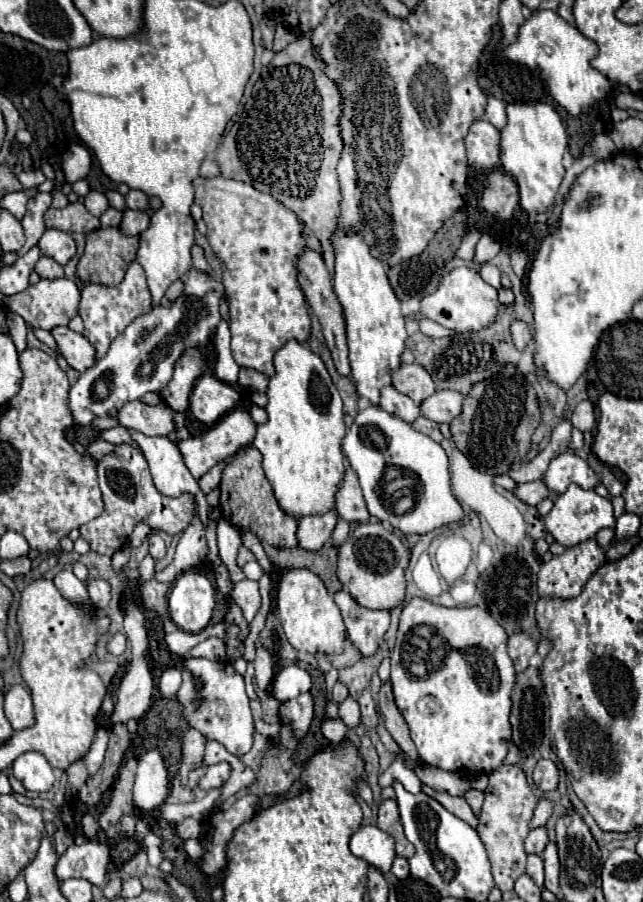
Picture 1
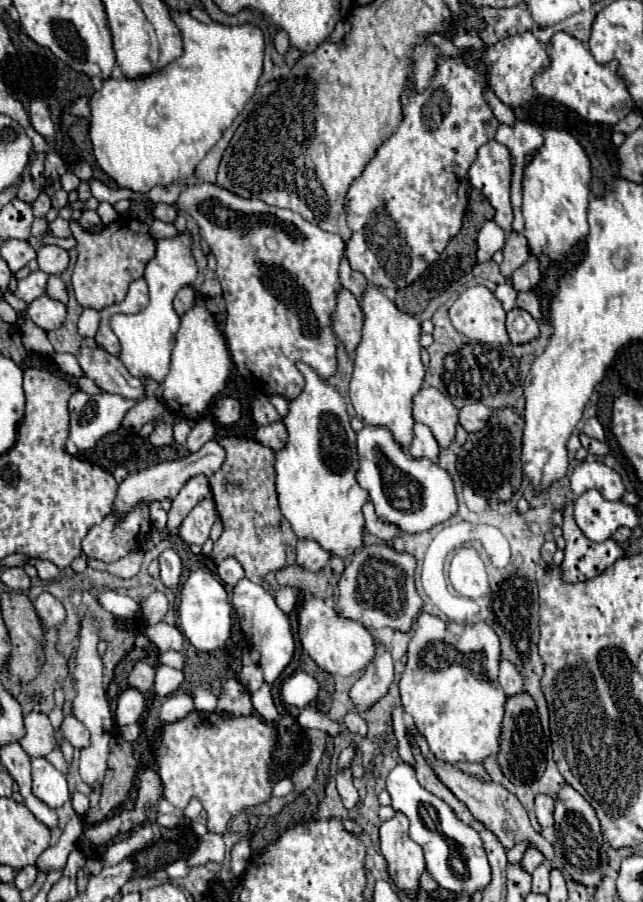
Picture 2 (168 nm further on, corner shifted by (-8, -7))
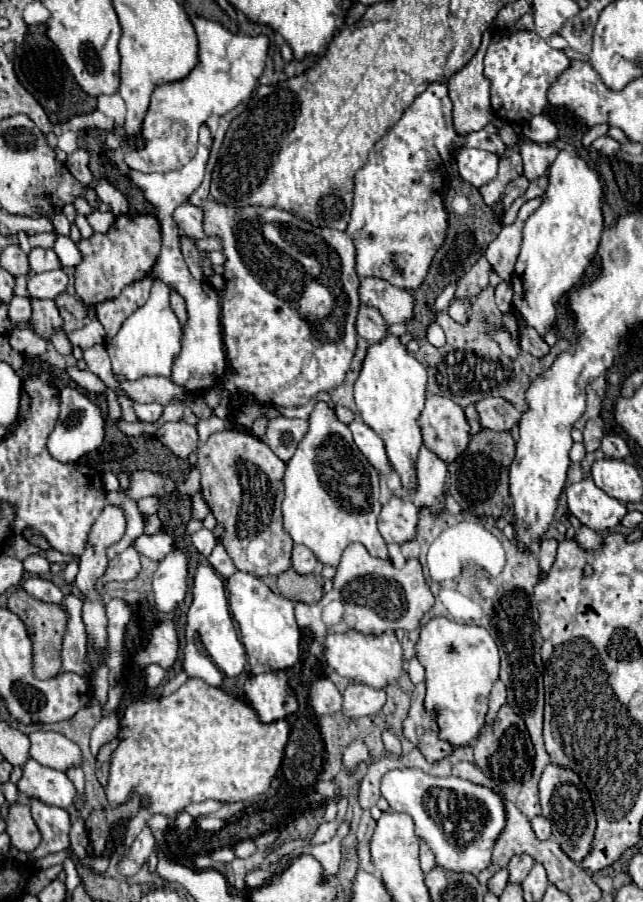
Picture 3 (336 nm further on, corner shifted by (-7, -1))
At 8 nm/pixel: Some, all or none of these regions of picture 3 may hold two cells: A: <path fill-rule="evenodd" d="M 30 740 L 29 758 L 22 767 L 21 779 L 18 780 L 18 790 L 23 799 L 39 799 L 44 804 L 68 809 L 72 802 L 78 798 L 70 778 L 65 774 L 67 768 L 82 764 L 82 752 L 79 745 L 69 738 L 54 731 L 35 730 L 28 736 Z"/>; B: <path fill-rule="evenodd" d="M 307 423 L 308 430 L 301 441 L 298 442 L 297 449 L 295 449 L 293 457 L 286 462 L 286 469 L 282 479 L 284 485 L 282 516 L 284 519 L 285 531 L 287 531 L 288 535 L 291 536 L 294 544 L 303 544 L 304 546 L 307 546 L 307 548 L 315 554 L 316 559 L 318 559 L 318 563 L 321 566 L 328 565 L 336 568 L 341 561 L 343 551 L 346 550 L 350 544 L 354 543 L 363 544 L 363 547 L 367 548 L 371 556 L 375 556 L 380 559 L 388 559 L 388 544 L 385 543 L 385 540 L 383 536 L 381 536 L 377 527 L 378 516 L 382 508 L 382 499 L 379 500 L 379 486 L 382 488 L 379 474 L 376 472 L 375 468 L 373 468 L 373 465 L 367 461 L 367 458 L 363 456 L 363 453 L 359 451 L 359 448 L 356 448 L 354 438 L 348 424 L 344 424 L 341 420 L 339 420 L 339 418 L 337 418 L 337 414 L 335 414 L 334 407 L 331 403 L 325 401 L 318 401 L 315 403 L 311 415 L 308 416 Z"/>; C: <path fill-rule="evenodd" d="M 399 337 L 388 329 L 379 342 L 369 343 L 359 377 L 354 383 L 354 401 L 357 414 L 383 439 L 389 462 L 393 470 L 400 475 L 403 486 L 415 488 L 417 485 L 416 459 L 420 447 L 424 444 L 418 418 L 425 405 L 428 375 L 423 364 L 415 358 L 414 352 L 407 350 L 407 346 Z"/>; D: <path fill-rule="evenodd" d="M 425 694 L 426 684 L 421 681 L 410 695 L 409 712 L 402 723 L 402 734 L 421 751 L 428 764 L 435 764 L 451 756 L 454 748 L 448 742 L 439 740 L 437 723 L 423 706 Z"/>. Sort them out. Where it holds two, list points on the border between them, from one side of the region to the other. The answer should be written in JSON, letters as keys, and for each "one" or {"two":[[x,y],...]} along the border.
{"A":{"two":[[30,757],[43,765],[64,771]]},"B":"one","C":"one","D":"one"}

